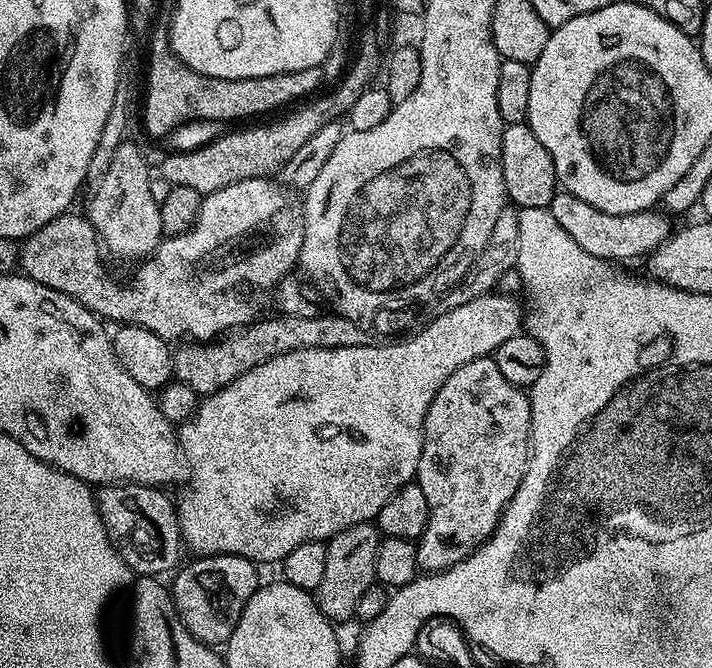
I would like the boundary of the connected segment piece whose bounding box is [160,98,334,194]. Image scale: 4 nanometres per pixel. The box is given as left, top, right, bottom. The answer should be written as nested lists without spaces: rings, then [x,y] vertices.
[[[318,98],[313,99],[311,102],[305,103],[303,106],[305,108],[297,107],[295,110],[297,112],[292,112],[289,116],[284,116],[281,120],[276,120],[273,124],[264,124],[268,122],[260,122],[257,128],[244,128],[241,132],[228,132],[225,136],[220,136],[217,140],[212,140],[209,144],[204,144],[201,148],[192,148],[189,152],[176,152],[173,156],[168,156],[164,161],[160,164],[160,176],[165,180],[165,185],[171,186],[173,188],[177,188],[178,186],[190,186],[190,190],[198,190],[201,194],[207,194],[209,192],[217,192],[218,190],[222,190],[226,186],[230,186],[234,182],[242,182],[243,180],[249,180],[250,178],[272,178],[277,175],[283,169],[284,163],[290,158],[294,158],[294,153],[298,151],[302,146],[302,142],[306,142],[306,138],[311,138],[312,135],[318,134],[318,130],[322,130],[322,126],[326,126],[330,121],[333,120],[334,116],[330,113],[326,113],[325,111],[321,111],[321,103]]]

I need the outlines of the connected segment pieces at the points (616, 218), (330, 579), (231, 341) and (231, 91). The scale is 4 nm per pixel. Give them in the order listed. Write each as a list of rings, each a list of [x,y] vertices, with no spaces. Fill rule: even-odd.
[[[563,190],[557,191],[550,211],[554,214],[558,226],[562,226],[562,230],[566,230],[566,234],[570,234],[570,238],[574,238],[574,242],[578,242],[582,250],[586,250],[586,254],[594,254],[594,258],[602,258],[609,262],[636,260],[639,256],[647,258],[670,235],[669,217],[663,211],[606,214],[606,210],[598,210],[590,206],[590,202],[582,202],[582,198],[574,198],[574,194]]]
[[[375,523],[355,524],[342,530],[327,541],[326,571],[322,577],[322,586],[315,593],[316,602],[327,620],[352,620],[356,614],[358,598],[366,594],[366,590],[375,581],[374,558],[378,554],[378,546],[382,537]]]
[[[273,314],[269,320],[263,318],[239,329],[233,330],[215,342],[184,342],[175,349],[172,357],[172,371],[179,383],[190,386],[201,397],[212,396],[222,390],[234,378],[254,370],[262,362],[278,354],[286,354],[303,348],[345,348],[362,346],[366,336],[359,323],[335,314],[319,314],[312,318],[290,317]]]
[[[156,14],[146,36],[148,41],[148,77],[142,80],[142,124],[152,136],[168,136],[183,124],[195,120],[244,120],[247,116],[264,118],[267,112],[283,104],[295,105],[311,97],[322,81],[320,68],[294,70],[254,78],[210,78],[198,74],[189,64],[183,64],[172,52],[168,42],[167,15]],[[145,78],[145,80],[144,80]],[[303,96],[308,96],[304,97]],[[295,100],[300,100],[296,101]]]

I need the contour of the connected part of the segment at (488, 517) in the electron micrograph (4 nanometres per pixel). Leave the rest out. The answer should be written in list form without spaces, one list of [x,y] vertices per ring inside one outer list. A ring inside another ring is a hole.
[[[479,356],[474,358],[474,362],[466,362],[466,366],[458,366],[458,370],[454,370],[454,374],[450,374],[450,378],[446,378],[446,382],[442,382],[442,390],[438,390],[438,394],[434,394],[434,402],[430,402],[430,410],[426,410],[426,418],[424,419],[424,445],[422,446],[422,454],[418,458],[418,470],[416,471],[415,483],[422,486],[422,494],[426,494],[426,506],[430,506],[430,518],[426,522],[426,530],[415,541],[416,553],[418,554],[418,569],[421,573],[431,574],[433,572],[444,572],[450,566],[454,566],[458,562],[462,562],[473,552],[477,546],[484,543],[492,536],[492,531],[496,529],[496,523],[500,520],[504,507],[510,502],[510,498],[514,498],[514,494],[518,490],[518,486],[524,477],[524,471],[528,468],[528,453],[530,451],[530,441],[532,439],[532,415],[530,414],[530,402],[528,401],[529,393],[522,388],[515,388],[510,382],[506,382],[506,378],[502,378],[502,370],[498,370],[495,359],[492,356]]]

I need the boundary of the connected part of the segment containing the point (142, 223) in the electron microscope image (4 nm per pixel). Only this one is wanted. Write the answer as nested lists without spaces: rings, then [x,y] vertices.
[[[131,142],[120,144],[110,158],[106,174],[95,181],[96,193],[88,200],[86,215],[94,226],[101,245],[116,256],[147,258],[155,252],[165,235],[162,230],[158,196],[152,193],[152,180],[148,177],[148,164],[140,148]]]

